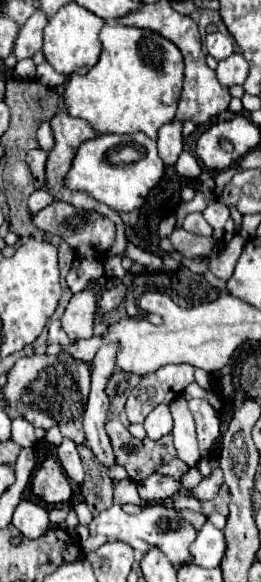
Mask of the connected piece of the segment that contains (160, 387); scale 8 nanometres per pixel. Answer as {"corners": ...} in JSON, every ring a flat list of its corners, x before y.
{"corners":[[167,365,159,371,145,375,141,383,129,393,125,413,131,423,143,423,143,419,159,405,173,401,191,381,195,367,191,365]]}

